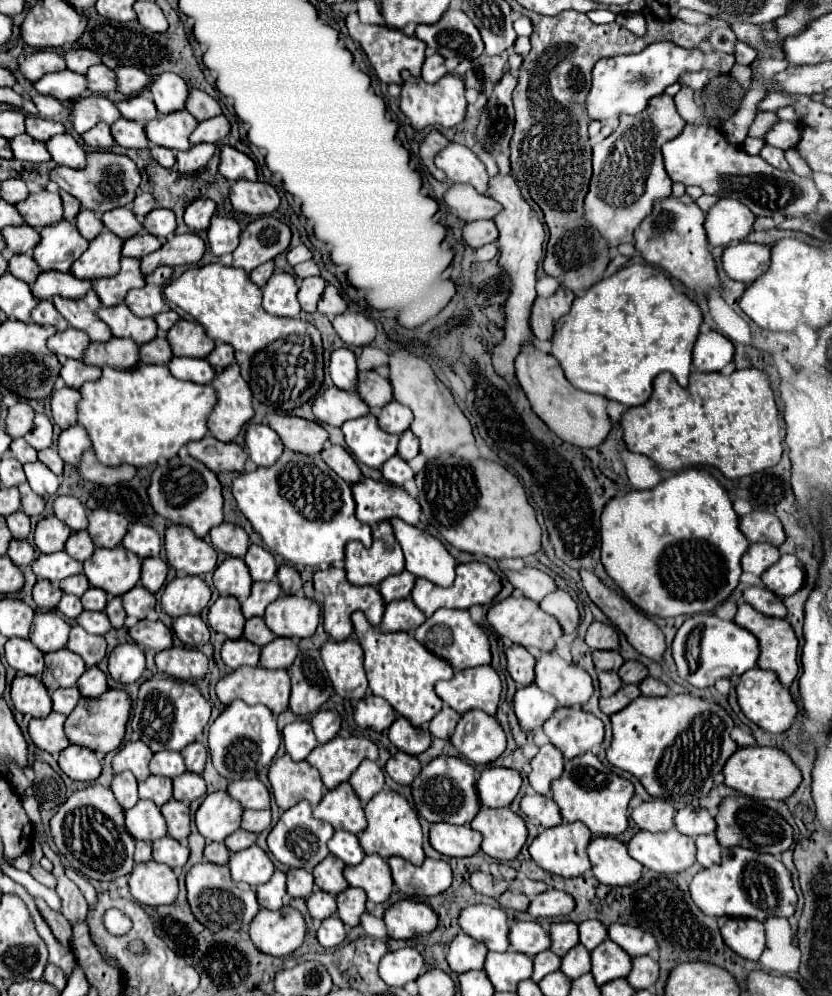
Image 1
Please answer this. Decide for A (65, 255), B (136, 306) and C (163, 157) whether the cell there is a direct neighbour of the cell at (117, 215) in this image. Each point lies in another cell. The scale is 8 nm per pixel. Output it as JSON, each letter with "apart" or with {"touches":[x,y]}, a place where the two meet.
{"A":"apart","B":"apart","C":"apart"}

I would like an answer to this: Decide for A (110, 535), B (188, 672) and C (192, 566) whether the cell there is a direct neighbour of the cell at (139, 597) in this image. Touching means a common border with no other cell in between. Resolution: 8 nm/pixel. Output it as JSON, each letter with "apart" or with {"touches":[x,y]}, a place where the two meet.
{"A":"apart","B":"apart","C":"apart"}

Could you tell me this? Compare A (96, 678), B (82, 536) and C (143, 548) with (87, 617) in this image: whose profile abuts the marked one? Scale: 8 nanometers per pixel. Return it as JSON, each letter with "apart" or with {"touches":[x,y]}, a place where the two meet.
{"A":"apart","B":"apart","C":"apart"}

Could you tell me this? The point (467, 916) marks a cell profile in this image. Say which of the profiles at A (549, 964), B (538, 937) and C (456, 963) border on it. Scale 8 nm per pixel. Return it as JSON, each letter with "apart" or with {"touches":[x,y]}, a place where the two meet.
{"A":"apart","B":{"touches":[508,936]},"C":{"touches":[475,939]}}

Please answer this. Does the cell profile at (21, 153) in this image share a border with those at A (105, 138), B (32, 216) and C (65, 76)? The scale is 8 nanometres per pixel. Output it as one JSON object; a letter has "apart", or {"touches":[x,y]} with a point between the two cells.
{"A":"apart","B":"apart","C":"apart"}

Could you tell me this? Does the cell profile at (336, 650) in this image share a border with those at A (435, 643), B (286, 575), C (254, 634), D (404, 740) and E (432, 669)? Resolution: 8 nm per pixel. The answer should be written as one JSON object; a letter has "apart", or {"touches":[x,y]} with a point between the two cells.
{"A":"apart","B":"apart","C":"apart","D":"apart","E":{"touches":[363,661]}}

